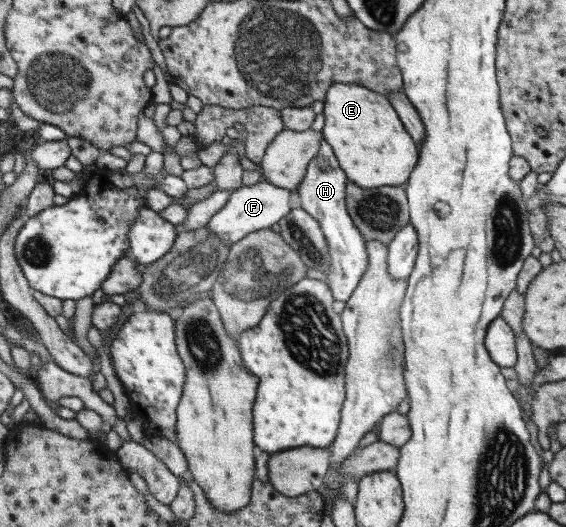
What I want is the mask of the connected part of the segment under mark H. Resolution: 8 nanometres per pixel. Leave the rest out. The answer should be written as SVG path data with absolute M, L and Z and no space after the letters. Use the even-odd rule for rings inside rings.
M320 139L320 148L316 156L309 162L305 178L297 186L298 206L303 208L312 218L315 218L326 237L328 252L330 253L330 268L327 276L328 286L335 300L347 301L358 286L363 273L366 272L368 261L366 239L353 225L353 220L346 210L346 186L348 183L345 173L335 161L332 147Z

